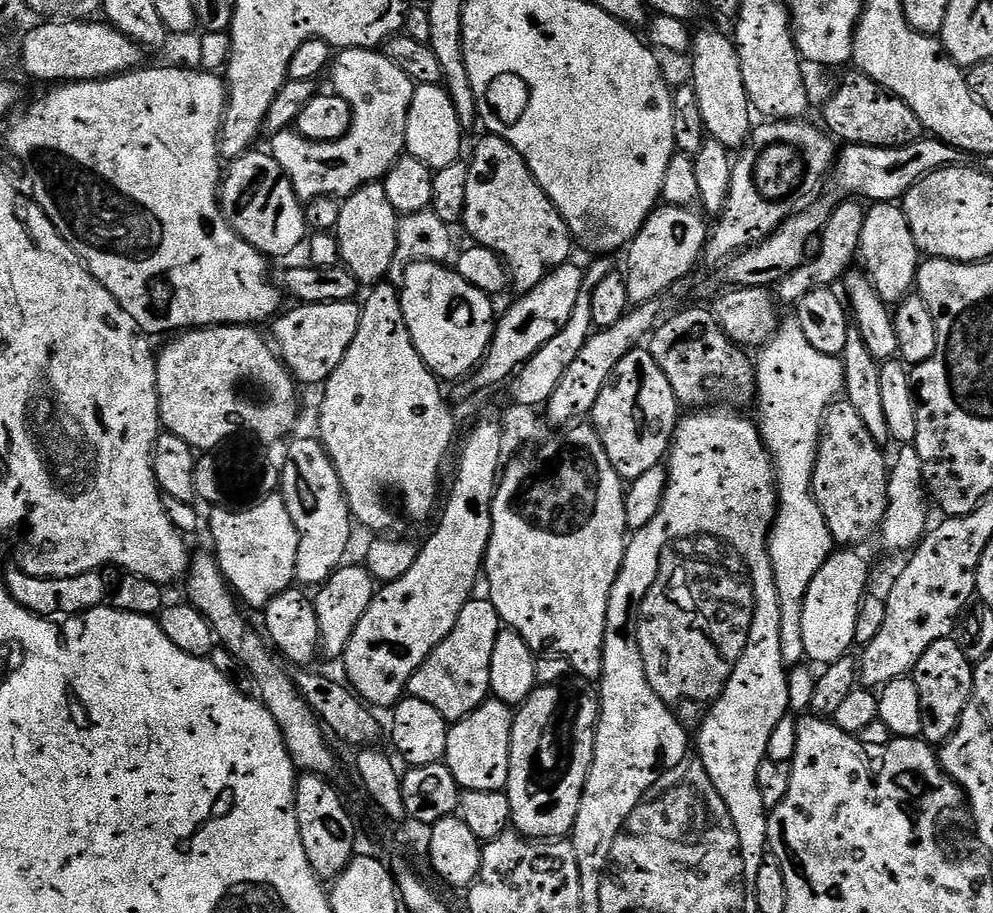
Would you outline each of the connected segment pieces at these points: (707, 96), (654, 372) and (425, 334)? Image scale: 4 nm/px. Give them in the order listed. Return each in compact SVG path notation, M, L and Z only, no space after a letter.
M697 31L692 37L691 60L690 87L698 94L698 110L702 110L705 133L729 150L743 148L754 127L754 109L748 103L746 82L742 82L742 70L735 43L729 37L727 40L720 32Z
M637 346L614 366L611 376L604 383L602 394L598 394L598 402L590 413L590 423L595 428L602 446L606 450L606 458L610 458L610 466L619 474L621 480L631 482L642 478L646 470L654 470L661 467L662 461L667 457L672 438L676 434L678 423L678 401L670 382L666 382L666 374L654 362L652 353L647 347Z
M414 262L406 266L404 275L398 284L402 314L406 318L406 330L410 330L410 338L414 342L414 350L426 362L426 366L441 381L460 380L471 377L480 367L484 355L492 341L494 331L494 312L492 316L493 297L482 290L470 286L466 278L462 278L451 267L434 262Z

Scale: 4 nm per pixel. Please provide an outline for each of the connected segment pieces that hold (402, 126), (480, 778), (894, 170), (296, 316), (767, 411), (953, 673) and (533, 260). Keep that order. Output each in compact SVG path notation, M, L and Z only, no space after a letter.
M368 48L339 51L330 68L331 76L333 91L351 107L352 122L347 134L330 143L318 143L279 132L269 141L271 156L282 166L297 196L304 202L320 196L343 198L364 184L383 181L407 147L406 122L415 81L390 62L385 53Z
M489 698L466 718L455 721L449 727L443 763L448 765L450 774L454 774L458 786L463 791L503 792L507 789L513 715L513 709L509 705L503 704L501 700Z
M921 138L906 146L875 148L865 144L844 144L830 173L830 184L841 188L844 194L872 204L890 204L903 201L904 195L922 178L943 168L965 163L965 153L951 148L945 140Z
M343 300L292 307L296 308L277 315L271 321L274 347L283 360L284 367L291 372L293 380L301 385L323 385L334 374L334 370L338 370L350 342L354 342L354 334L358 334L360 304Z
M794 318L781 323L776 333L769 338L767 344L759 349L754 356L756 374L756 396L760 400L760 420L758 427L760 436L768 448L772 458L772 468L776 471L776 520L772 531L768 534L768 553L772 563L772 573L778 586L778 602L782 610L782 658L785 665L800 666L805 663L804 647L802 646L802 610L806 590L810 590L810 582L814 582L814 574L822 570L822 566L830 559L834 551L834 541L830 534L830 526L826 526L826 518L822 518L822 510L812 493L812 475L818 454L820 427L824 421L826 410L841 399L844 391L844 362L839 356L822 354L810 346L806 334L802 334L802 326Z
M954 638L939 640L918 658L910 678L918 686L918 698L922 702L922 730L920 736L933 746L942 746L954 734L962 714L972 697L973 661L962 654Z
M484 134L484 137L476 144L472 152L472 160L467 161L468 177L466 178L466 210L462 221L465 228L473 236L475 243L482 248L494 250L503 260L505 268L508 269L511 287L517 293L529 292L538 286L548 274L555 268L561 268L563 264L569 263L568 256L574 249L574 241L562 214L550 202L548 195L538 186L534 174L526 166L522 154L510 146L501 136Z

